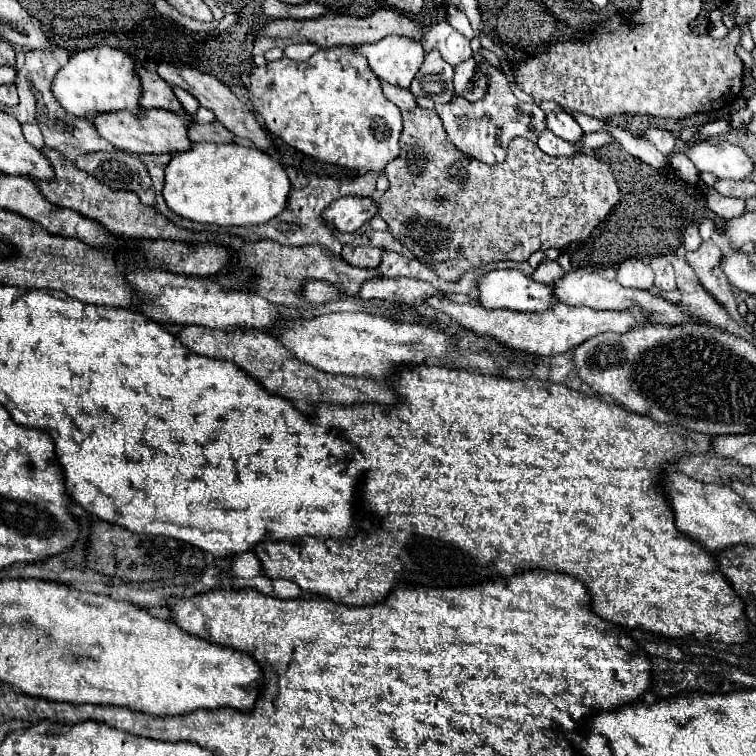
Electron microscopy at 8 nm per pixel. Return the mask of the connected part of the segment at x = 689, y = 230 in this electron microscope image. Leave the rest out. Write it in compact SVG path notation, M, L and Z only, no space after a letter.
M690 223L686 227L686 233L684 233L684 247L688 251L694 251L694 249L700 247L700 243L702 243L702 237L698 233L698 223Z

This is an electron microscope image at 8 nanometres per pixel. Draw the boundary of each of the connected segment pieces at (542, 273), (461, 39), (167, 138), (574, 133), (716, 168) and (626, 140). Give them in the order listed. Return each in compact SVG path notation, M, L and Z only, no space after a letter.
M544 259L538 269L534 271L532 279L540 281L540 283L546 283L546 285L552 285L554 281L558 281L558 277L564 277L566 271L558 265L558 261L550 261L550 259Z
M438 23L434 27L428 27L424 33L422 47L426 51L438 49L450 65L460 65L472 57L470 39L452 29L448 23Z
M140 109L138 115L118 111L118 113L104 113L94 119L98 133L110 141L116 149L148 155L148 153L180 153L192 147L190 137L186 137L186 125L190 125L194 117L188 113L170 113L164 109Z
M564 111L546 113L546 127L548 127L554 135L558 135L558 137L562 137L562 139L566 139L566 141L572 141L572 143L576 143L576 141L582 137L580 125L574 121L572 115L568 115L568 113L564 113Z
M702 141L696 147L688 149L686 155L700 173L710 171L718 179L742 181L742 179L748 179L748 175L754 169L752 159L742 151L742 147L728 141L718 145Z
M608 125L606 131L608 131L608 133L612 135L612 139L618 141L618 143L624 147L624 151L628 151L632 157L636 157L636 159L640 159L640 161L644 161L644 163L648 163L650 167L656 167L656 169L660 169L660 167L666 165L666 157L664 157L662 153L658 153L656 147L654 147L646 137L636 137L636 135L632 135L630 131L626 131L626 129L622 129L622 127L612 127L612 125Z

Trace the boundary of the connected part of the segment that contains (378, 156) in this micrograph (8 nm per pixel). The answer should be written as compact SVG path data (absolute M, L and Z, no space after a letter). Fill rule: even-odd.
M350 47L320 49L314 57L310 57L304 63L296 63L288 57L282 57L274 63L266 63L264 67L254 67L248 93L254 109L264 117L270 133L318 161L348 169L384 171L386 163L400 153L400 109L386 101L386 97L380 91L378 77L368 67L368 61L352 53Z

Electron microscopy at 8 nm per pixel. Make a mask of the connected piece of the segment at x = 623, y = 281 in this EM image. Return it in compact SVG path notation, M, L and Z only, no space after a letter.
M628 259L618 269L618 283L622 287L634 289L650 289L654 285L652 267L640 259Z

